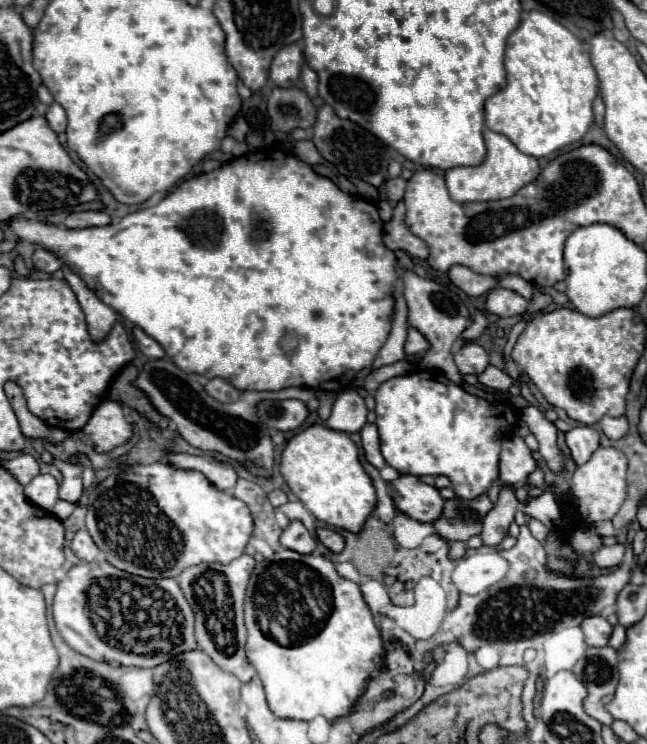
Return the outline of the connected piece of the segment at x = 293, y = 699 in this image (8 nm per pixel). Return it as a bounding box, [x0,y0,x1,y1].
[245,550,385,722]

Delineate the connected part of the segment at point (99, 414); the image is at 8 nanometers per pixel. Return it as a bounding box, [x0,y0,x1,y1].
[81,398,133,454]

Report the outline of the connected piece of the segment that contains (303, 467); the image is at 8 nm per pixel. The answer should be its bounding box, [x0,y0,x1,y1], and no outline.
[281,424,377,534]

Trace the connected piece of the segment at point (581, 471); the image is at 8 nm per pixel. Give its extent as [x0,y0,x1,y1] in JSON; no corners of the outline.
[571,448,627,526]

